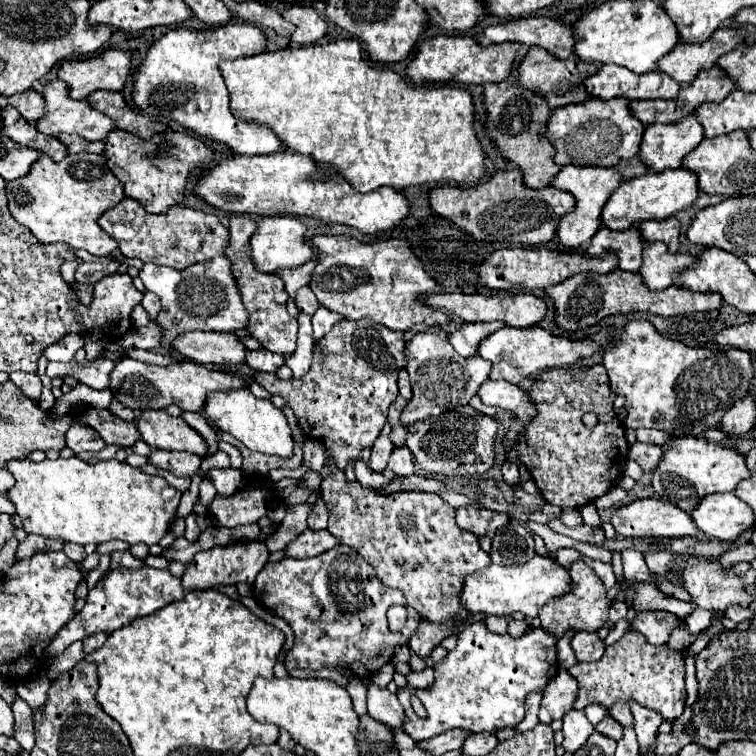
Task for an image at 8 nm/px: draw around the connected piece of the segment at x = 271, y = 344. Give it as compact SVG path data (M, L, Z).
M236 214L230 216L230 244L224 250L226 258L232 262L232 274L234 274L238 292L242 296L242 304L250 314L246 330L252 338L256 338L262 344L262 348L276 352L276 354L292 354L296 350L298 322L286 310L288 294L284 290L284 282L274 274L254 272L254 268L252 268L252 258L250 258L250 252L248 252L248 240L250 240L254 228L256 228L256 224L250 216L236 216Z

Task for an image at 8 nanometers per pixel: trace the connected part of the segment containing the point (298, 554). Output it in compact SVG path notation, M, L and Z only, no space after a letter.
M304 530L296 540L292 540L292 542L284 548L284 554L286 554L286 556L290 556L290 558L308 558L308 556L322 554L322 552L326 552L326 550L334 548L336 544L340 544L340 542L332 540L332 536L328 536L324 530L318 530L318 532L314 532L314 530Z

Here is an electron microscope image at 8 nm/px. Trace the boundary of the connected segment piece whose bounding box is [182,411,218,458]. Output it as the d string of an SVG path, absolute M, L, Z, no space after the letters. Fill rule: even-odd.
M186 411L182 414L182 418L186 420L186 424L188 424L190 428L194 428L194 430L204 438L204 442L206 442L206 446L208 446L208 454L206 454L204 458L216 454L216 452L218 452L218 438L216 438L216 432L208 426L206 418L204 418L202 414L198 414L198 412Z

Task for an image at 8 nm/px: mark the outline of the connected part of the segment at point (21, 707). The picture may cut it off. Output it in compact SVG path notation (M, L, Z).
M16 698L14 706L14 738L20 742L24 750L34 748L34 720L32 720L32 710L22 698Z

